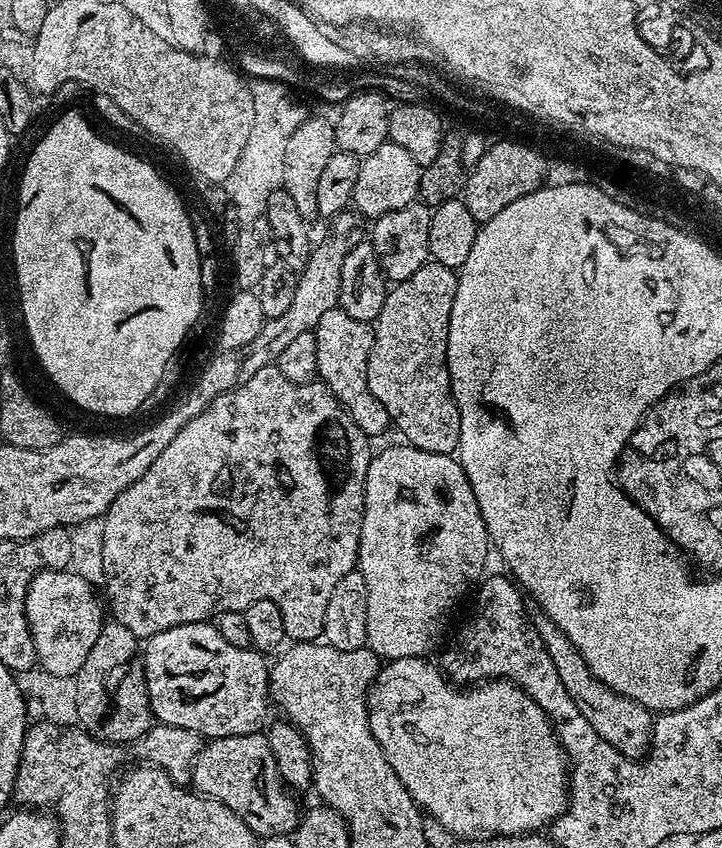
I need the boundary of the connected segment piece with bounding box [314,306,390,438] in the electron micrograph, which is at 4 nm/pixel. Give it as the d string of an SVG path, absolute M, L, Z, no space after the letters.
M342 307L331 308L322 314L318 326L314 329L318 342L318 377L338 398L341 408L345 408L354 418L358 430L370 438L376 438L390 428L386 406L370 394L370 382L366 382L366 366L370 362L370 350L374 342L373 325L358 321L348 315Z

